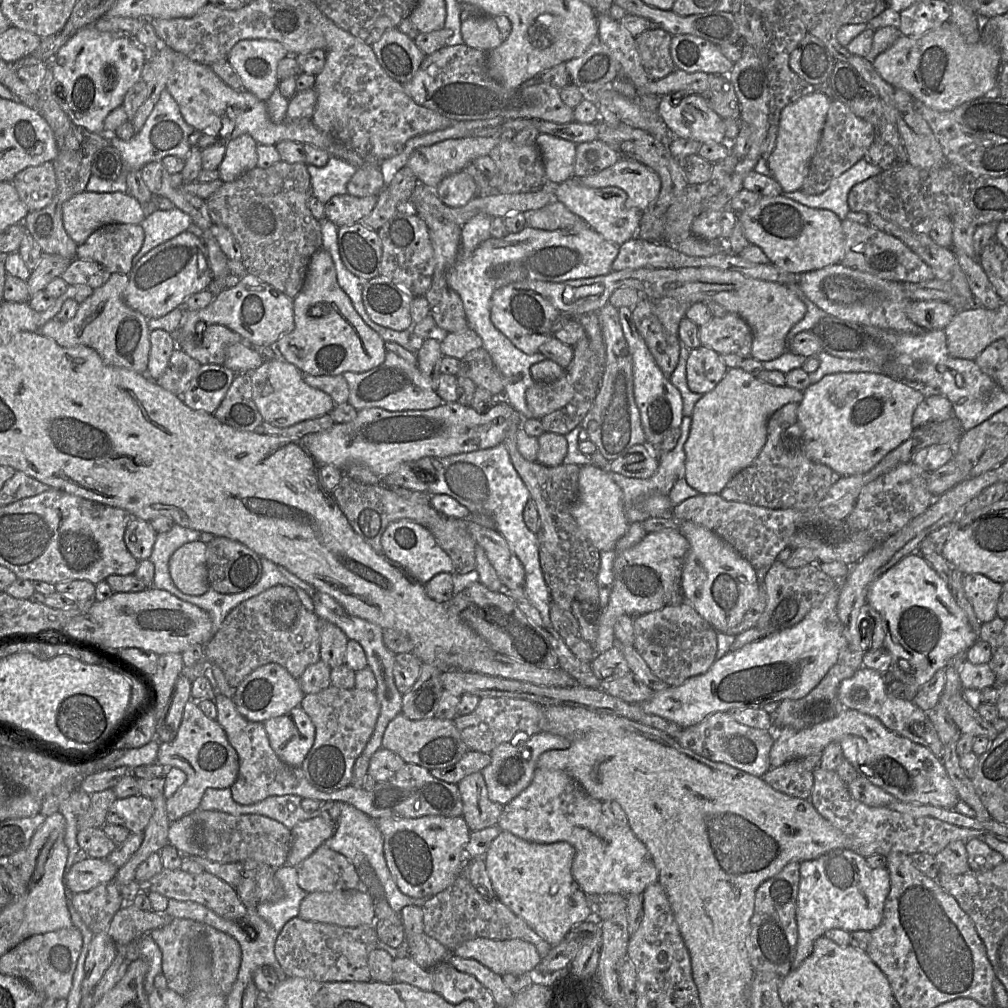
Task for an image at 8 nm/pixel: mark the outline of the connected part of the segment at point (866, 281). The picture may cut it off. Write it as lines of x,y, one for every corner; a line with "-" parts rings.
839,263
801,273
797,284
805,297
829,316
910,335
919,335
925,331
907,317
906,307
912,300
906,295
903,283
885,280

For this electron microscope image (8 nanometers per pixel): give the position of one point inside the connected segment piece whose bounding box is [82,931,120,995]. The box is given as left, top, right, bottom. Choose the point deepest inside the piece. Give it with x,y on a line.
102,951

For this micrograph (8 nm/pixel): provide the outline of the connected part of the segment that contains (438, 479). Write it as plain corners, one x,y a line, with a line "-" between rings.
503,443
495,447
468,453
460,453
447,457
426,456
414,462
418,471
423,471
426,477
426,492
429,495
444,494
454,498
470,513
481,513
493,517
496,524
496,531
499,532
508,542
509,547
518,557
525,570
525,584
523,586
525,595
529,602
539,611
543,622
552,626
550,618
551,596
544,581
540,566
538,539
535,533
531,532
523,520
523,510
531,499
530,493
521,477
513,467
508,450

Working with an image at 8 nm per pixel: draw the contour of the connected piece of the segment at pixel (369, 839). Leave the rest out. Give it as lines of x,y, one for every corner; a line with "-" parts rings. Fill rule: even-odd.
341,803
341,813
334,834
324,842
330,849
344,855
355,866
358,875
360,867
371,867
383,888
383,896
391,908
399,914
408,905
423,906
429,898
412,898
401,892
397,886
385,860
383,836
373,818
354,806

